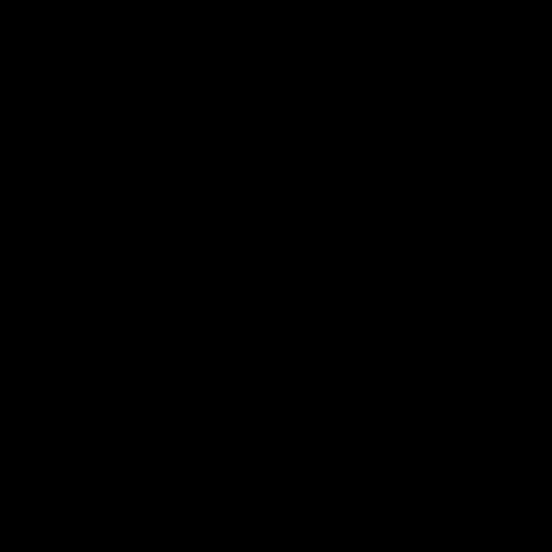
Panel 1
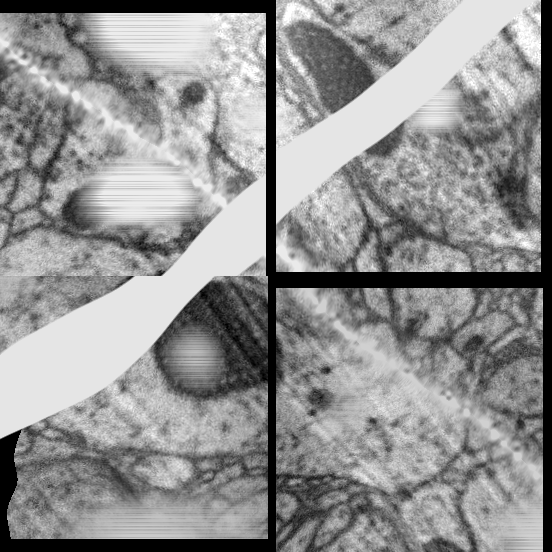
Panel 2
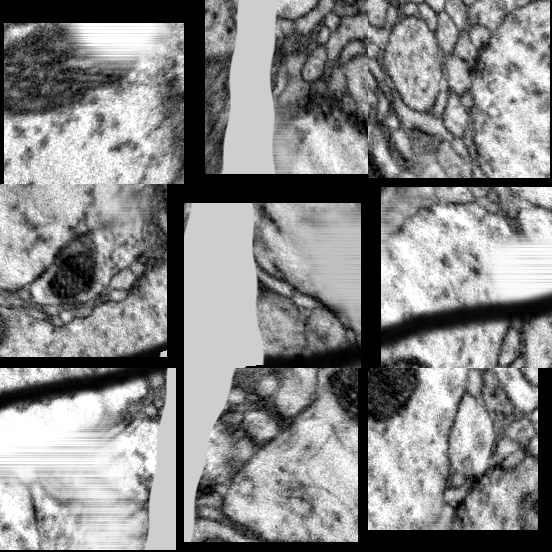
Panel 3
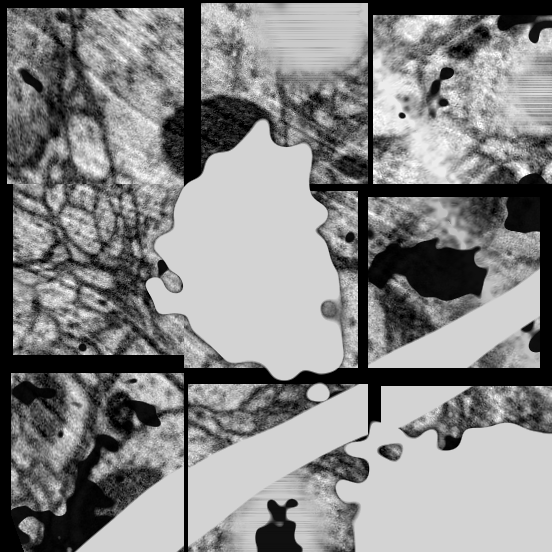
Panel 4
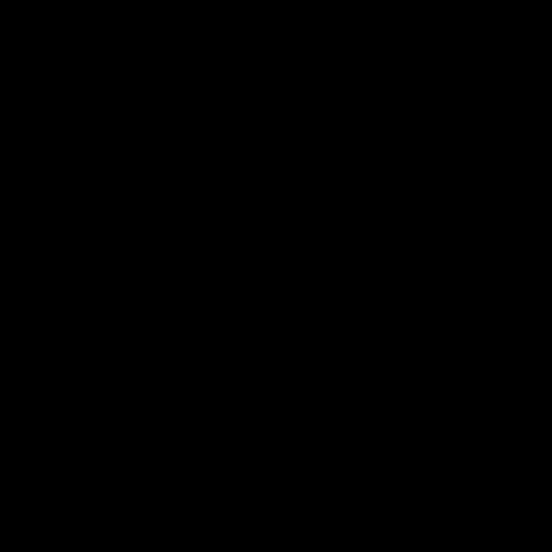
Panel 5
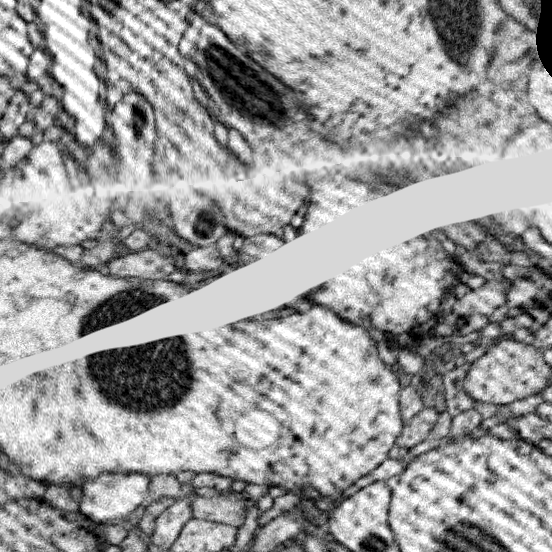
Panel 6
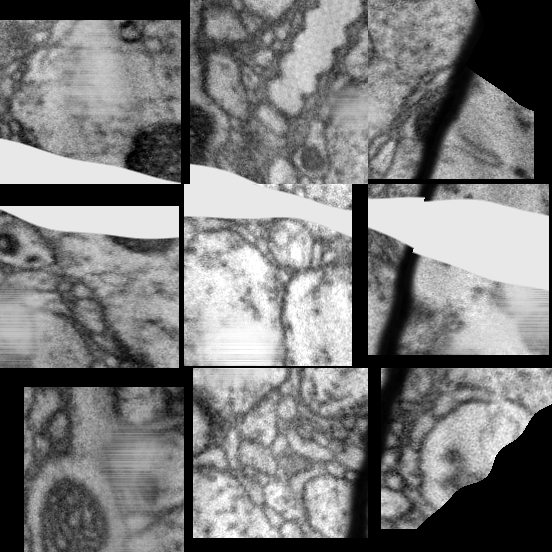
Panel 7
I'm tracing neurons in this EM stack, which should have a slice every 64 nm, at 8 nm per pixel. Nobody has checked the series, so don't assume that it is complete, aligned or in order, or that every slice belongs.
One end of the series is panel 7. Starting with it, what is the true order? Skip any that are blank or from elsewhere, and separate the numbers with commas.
7, 3, 6, 4, 2

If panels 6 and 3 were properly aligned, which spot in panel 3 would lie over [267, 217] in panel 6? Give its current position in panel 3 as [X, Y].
[290, 323]

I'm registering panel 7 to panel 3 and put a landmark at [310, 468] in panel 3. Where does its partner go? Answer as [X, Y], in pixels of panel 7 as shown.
[145, 56]

